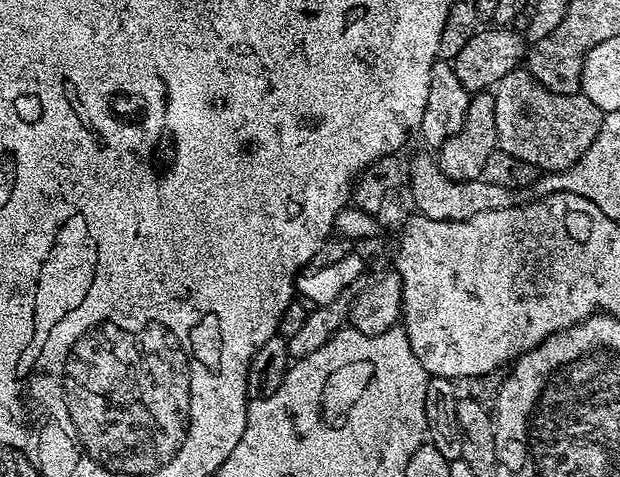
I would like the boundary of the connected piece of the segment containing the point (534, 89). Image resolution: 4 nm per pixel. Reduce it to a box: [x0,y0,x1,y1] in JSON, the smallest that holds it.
[492,67,603,174]

